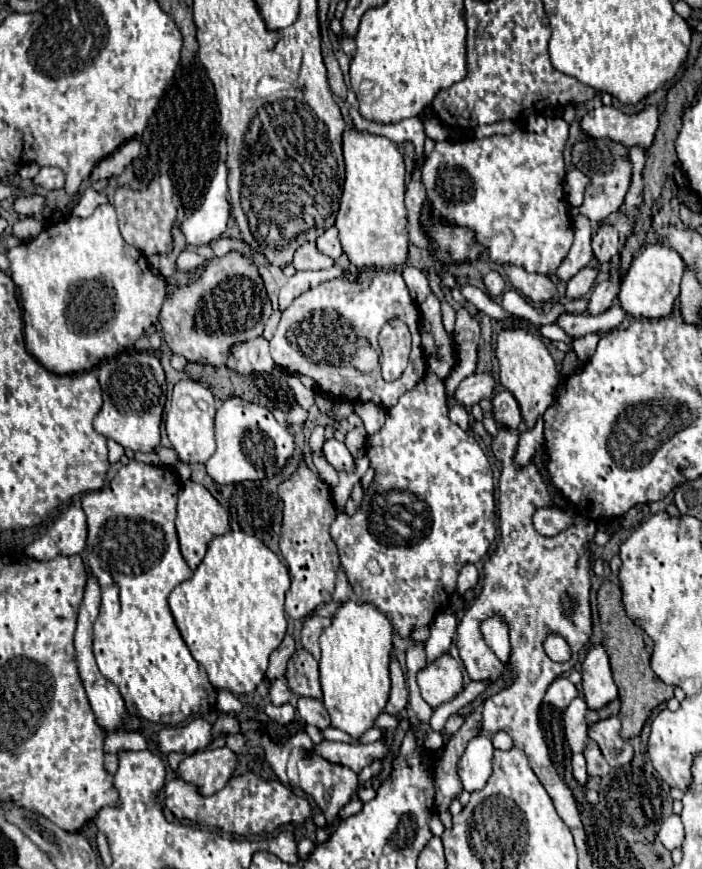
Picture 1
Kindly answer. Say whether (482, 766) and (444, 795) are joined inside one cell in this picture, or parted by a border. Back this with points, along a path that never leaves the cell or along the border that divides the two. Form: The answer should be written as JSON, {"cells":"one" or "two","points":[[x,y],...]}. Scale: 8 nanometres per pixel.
{"cells":"two","points":[[463,791],[462,781],[457,773],[458,762],[465,752],[468,742],[483,733]]}

